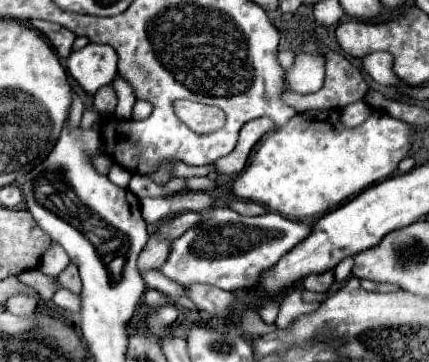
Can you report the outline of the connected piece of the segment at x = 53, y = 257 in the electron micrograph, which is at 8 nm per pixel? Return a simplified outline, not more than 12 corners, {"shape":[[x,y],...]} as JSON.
{"shape":[[52,244],[40,262],[46,276],[58,276],[70,258]]}

